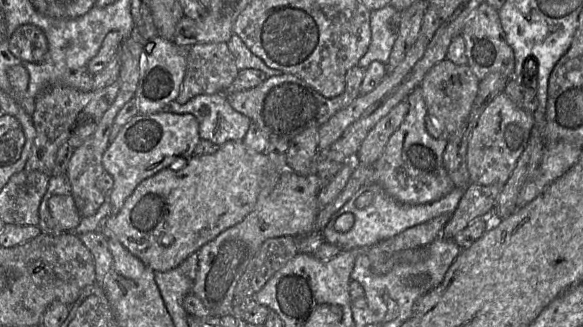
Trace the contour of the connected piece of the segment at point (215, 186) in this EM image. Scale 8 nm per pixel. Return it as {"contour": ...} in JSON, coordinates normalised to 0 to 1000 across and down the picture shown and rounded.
{"contour":[[[391,431],[365,471],[333,474],[304,508],[283,514],[244,554],[216,609],[209,639],[177,682],[173,706],[184,725],[199,728],[264,832],[292,829],[434,645],[449,535],[491,514],[489,471],[455,474],[425,456],[417,431]]]}

